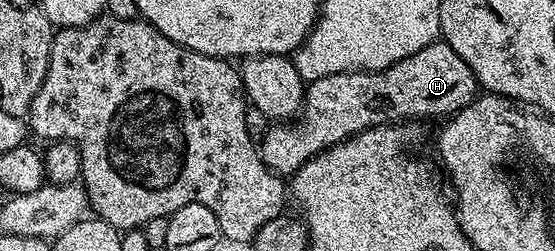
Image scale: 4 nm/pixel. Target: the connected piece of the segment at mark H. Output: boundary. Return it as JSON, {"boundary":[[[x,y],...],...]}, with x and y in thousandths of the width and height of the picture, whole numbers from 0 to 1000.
{"boundary":[[[789,159],[694,279],[627,279],[555,331],[539,478],[514,478],[505,494],[486,498],[467,554],[470,633],[477,665],[492,689],[526,701],[553,633],[593,594],[605,566],[620,566],[622,554],[636,550],[672,502],[723,494],[732,478],[751,478],[751,466],[777,470],[784,454],[814,462],[843,422],[861,375],[859,307],[849,287],[845,259],[827,223],[827,207],[814,199],[800,159]]]}

